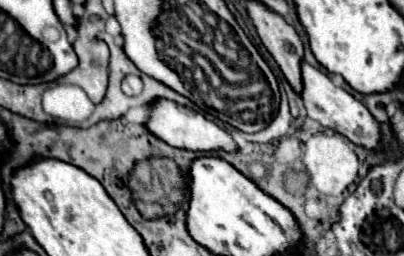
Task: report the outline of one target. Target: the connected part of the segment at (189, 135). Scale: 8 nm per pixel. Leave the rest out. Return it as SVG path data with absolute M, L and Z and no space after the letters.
M156 100L150 106L150 120L146 124L148 130L152 130L152 134L156 134L158 138L162 138L164 142L168 142L174 148L184 148L184 150L194 150L194 152L212 152L212 150L224 150L224 152L236 152L238 144L234 142L234 138L220 128L216 122L204 118L204 114L180 106L176 102L170 100Z

